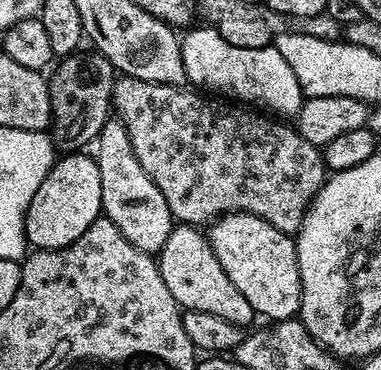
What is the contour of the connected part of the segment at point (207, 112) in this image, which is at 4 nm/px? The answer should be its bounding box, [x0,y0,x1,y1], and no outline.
[112,76,326,235]

